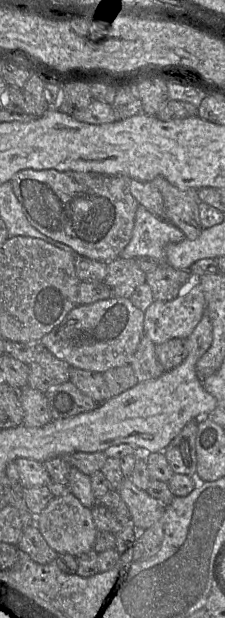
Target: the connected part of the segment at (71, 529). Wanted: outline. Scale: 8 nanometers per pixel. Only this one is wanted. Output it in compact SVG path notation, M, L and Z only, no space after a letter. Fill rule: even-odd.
M71 492L54 496L47 506L34 517L34 523L48 545L59 553L68 553L78 557L92 551L97 528L91 510L84 506Z

